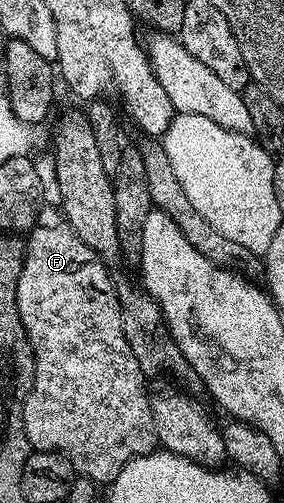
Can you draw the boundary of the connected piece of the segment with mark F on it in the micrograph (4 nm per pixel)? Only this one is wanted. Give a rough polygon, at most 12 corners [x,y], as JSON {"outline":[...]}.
{"outline":[[70,226],[26,235],[32,451],[110,484],[154,454],[115,280]]}

